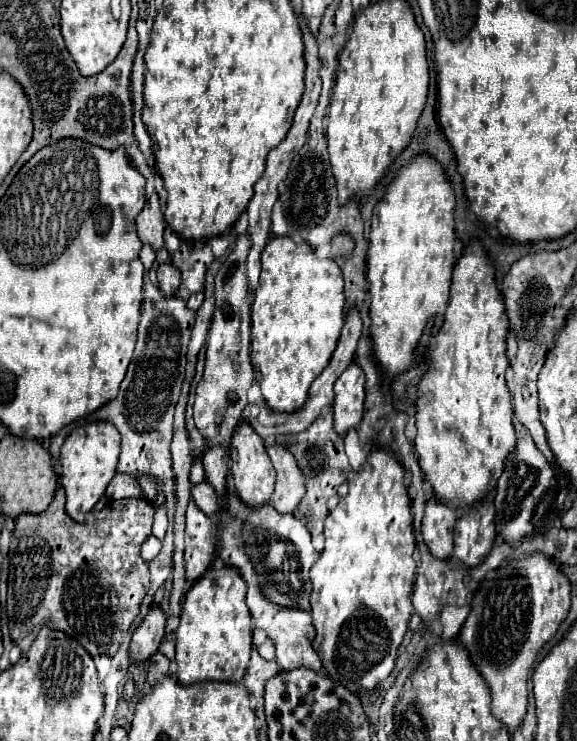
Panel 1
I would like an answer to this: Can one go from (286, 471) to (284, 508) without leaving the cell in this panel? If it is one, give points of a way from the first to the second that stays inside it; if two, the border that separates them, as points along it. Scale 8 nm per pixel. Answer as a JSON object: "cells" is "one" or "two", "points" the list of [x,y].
{"cells":"one","points":[[293,490]]}

